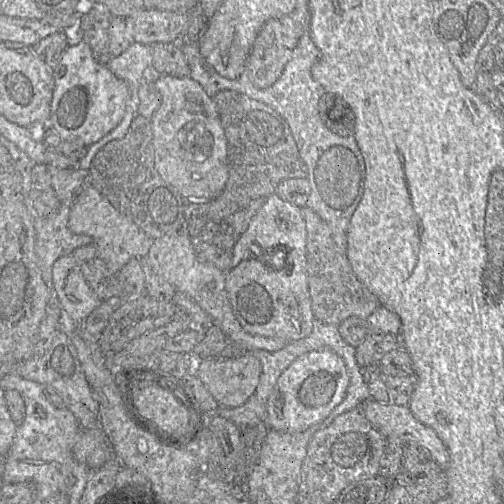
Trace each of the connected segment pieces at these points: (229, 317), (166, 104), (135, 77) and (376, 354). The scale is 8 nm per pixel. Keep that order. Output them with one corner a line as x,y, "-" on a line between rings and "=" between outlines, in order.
173,233
155,239
144,257
151,268
176,291
191,297
212,318
222,331
245,351
278,351
288,343
284,339
264,337
247,332
235,317
225,288
225,271
199,259
194,250
194,240
183,233
=
160,75
155,81
161,104
151,118
153,160
161,178
183,197
216,198
229,176
227,139
213,101
190,77
=
132,42
122,54
112,57
107,64
112,73
126,84
135,113
139,105
138,89
143,80
143,72
151,62
151,47
=
367,334
355,348
356,362
360,368
379,365
382,357
400,345
400,336
392,334

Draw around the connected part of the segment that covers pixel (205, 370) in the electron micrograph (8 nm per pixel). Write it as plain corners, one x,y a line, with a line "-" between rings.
249,352
232,358
195,359
194,373
218,406
238,407
254,393
259,383
261,363

